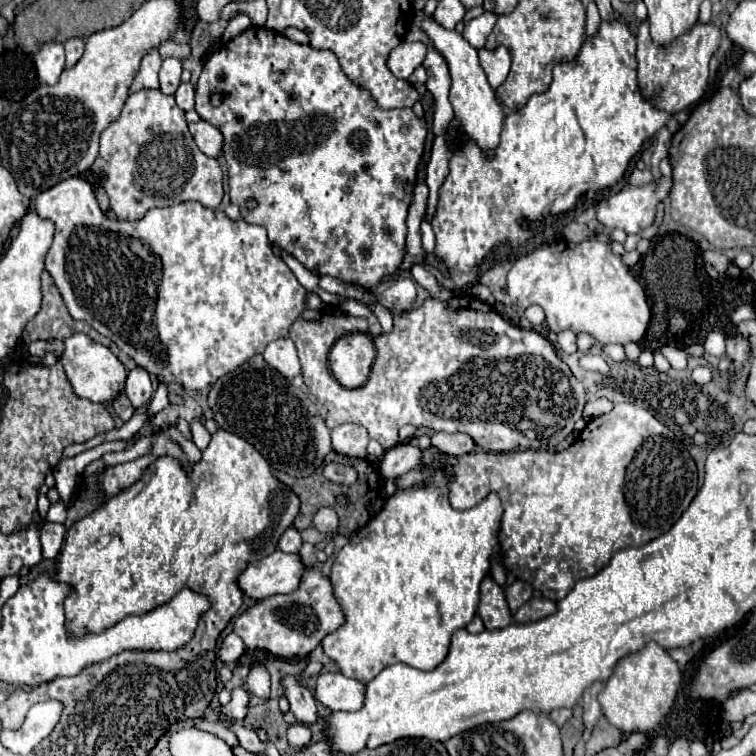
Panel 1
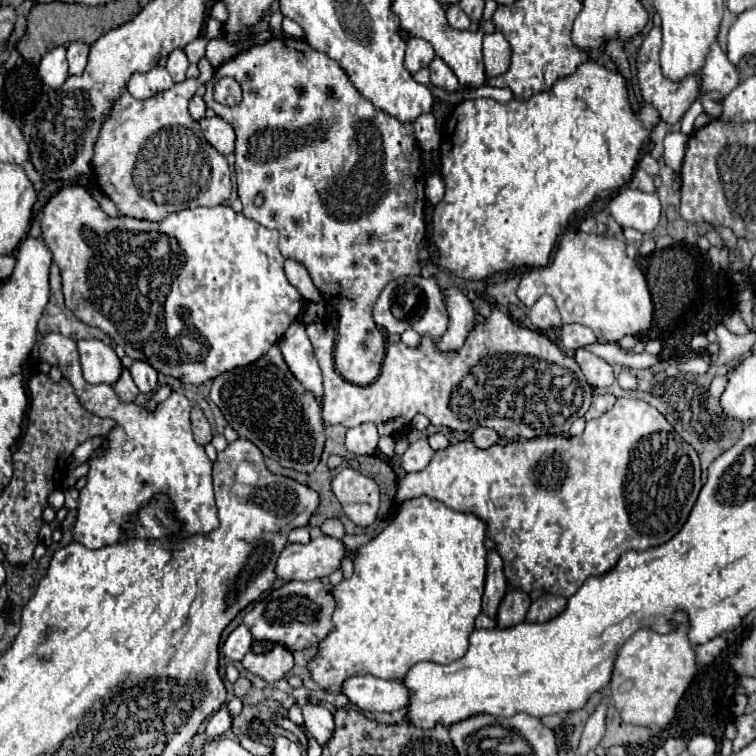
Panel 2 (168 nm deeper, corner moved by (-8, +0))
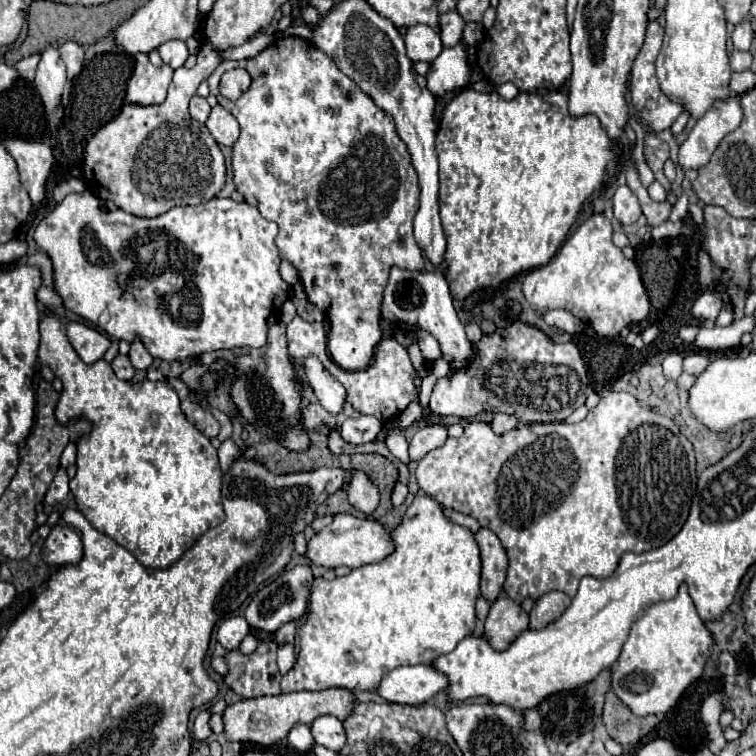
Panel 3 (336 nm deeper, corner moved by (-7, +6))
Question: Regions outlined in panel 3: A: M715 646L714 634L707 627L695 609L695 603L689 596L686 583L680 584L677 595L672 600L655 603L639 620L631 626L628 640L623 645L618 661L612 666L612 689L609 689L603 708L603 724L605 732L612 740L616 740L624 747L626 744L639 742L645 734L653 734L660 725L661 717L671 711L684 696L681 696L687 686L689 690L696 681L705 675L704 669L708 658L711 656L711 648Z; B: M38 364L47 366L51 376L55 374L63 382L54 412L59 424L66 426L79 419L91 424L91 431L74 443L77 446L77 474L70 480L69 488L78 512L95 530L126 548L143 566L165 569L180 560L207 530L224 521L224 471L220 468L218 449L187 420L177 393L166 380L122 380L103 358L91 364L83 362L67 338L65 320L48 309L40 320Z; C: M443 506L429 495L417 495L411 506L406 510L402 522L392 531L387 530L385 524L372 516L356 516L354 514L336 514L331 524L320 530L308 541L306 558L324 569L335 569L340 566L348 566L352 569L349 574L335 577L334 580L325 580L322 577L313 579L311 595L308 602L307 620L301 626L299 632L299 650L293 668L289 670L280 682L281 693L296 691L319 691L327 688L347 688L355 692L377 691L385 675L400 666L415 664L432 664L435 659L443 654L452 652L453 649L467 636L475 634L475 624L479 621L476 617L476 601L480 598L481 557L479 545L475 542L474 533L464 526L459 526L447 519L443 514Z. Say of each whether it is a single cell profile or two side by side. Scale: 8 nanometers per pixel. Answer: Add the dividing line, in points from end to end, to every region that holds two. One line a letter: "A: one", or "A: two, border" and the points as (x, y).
A: two, border (611, 690), (635, 714), (657, 714), (661, 716)
B: one
C: two, border (392, 531), (390, 533), (394, 546), (392, 552), (374, 563), (366, 563), (352, 569)

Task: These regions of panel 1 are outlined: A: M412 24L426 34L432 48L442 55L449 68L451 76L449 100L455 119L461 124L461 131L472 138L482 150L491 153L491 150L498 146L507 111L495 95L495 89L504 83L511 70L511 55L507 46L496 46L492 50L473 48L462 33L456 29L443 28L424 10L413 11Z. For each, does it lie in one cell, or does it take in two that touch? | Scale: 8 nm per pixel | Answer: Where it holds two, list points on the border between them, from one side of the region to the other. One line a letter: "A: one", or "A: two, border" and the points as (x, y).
A: two, border (477, 49), (479, 66), (494, 89)

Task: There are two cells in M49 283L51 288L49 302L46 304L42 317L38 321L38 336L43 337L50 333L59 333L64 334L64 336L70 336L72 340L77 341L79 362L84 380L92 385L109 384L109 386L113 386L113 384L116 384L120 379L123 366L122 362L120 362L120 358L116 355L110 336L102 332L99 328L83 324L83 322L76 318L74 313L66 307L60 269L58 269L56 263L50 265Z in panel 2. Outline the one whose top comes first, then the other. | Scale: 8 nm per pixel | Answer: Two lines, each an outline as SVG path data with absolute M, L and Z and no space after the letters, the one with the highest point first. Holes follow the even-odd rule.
M56 263L50 265L49 283L51 288L49 302L38 321L38 336L43 337L50 333L59 333L70 336L75 341L97 339L102 340L106 345L113 345L108 334L102 332L99 328L83 324L66 307L60 269L58 269Z
M84 339L77 341L77 350L81 372L88 384L113 386L118 382L123 366L114 345L106 345L102 340Z

